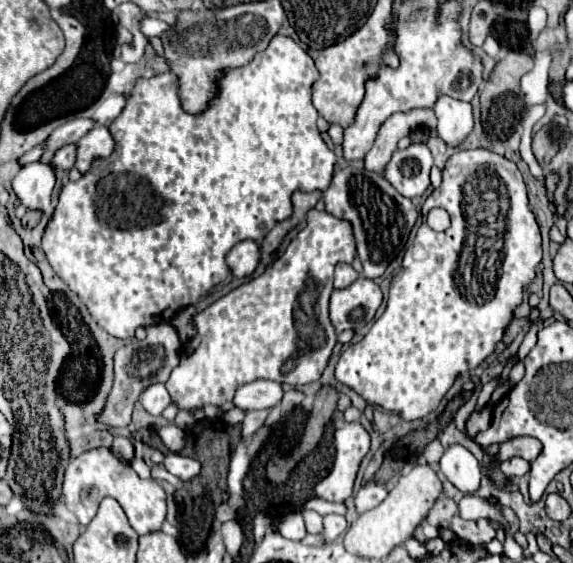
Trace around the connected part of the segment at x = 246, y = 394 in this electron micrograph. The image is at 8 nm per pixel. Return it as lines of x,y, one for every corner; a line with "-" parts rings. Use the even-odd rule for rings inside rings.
253,381
235,393
235,407
243,411
259,411
259,409
271,409
281,403
283,397
283,385
277,381

